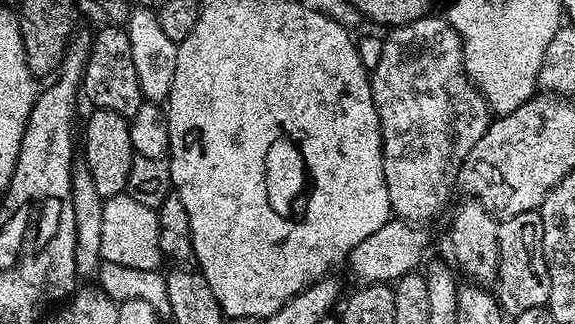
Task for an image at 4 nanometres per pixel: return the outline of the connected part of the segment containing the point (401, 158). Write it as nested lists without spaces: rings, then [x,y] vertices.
[[[425,17],[422,19],[415,19],[412,23],[402,23],[391,28],[389,35],[383,36],[384,44],[382,45],[382,61],[378,61],[378,65],[370,72],[372,80],[372,100],[378,109],[378,117],[380,118],[380,133],[382,137],[382,145],[384,146],[384,172],[386,173],[386,189],[390,197],[390,205],[393,212],[399,218],[413,224],[424,225],[427,219],[432,219],[444,207],[444,186],[447,185],[448,179],[453,178],[470,149],[481,140],[482,135],[486,133],[488,124],[490,122],[490,108],[488,102],[484,100],[480,90],[475,83],[468,78],[464,71],[464,40],[461,39],[460,34],[453,29],[451,23],[447,18],[440,17],[440,19],[432,19],[433,17]]]

